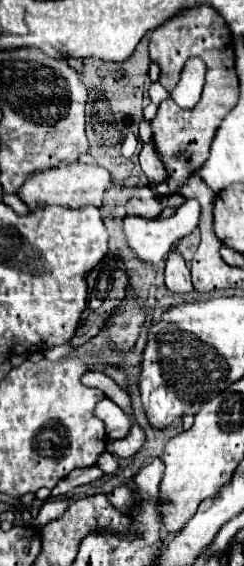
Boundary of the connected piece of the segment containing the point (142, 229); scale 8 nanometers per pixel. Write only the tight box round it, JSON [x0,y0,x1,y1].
[124,200,200,262]

